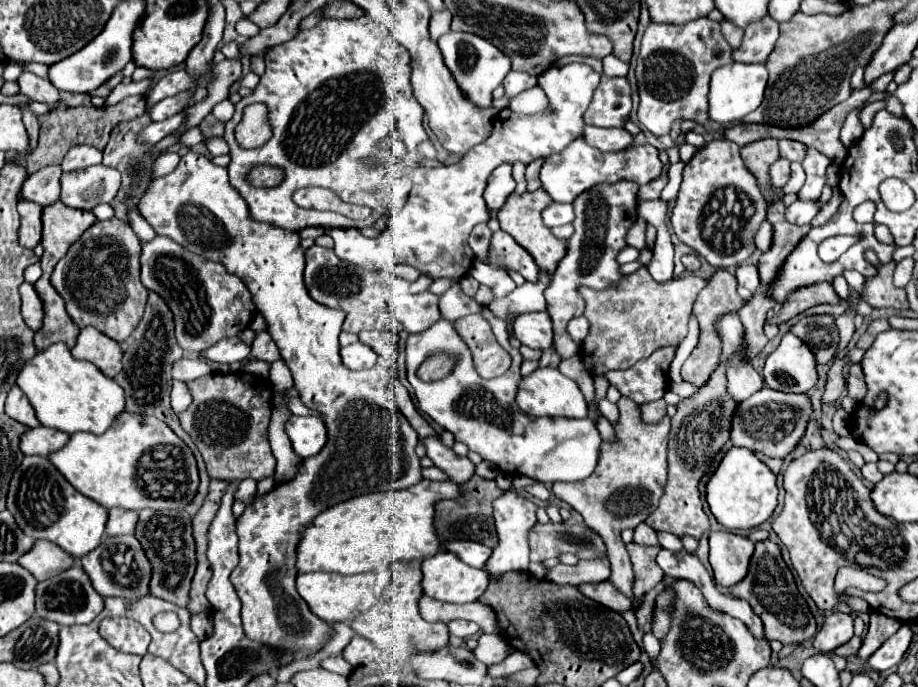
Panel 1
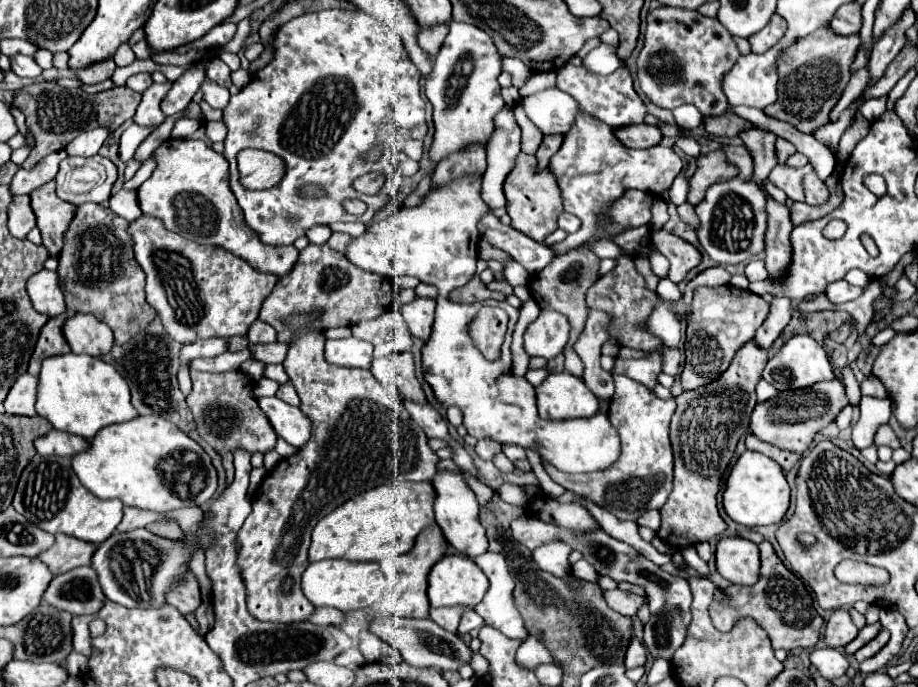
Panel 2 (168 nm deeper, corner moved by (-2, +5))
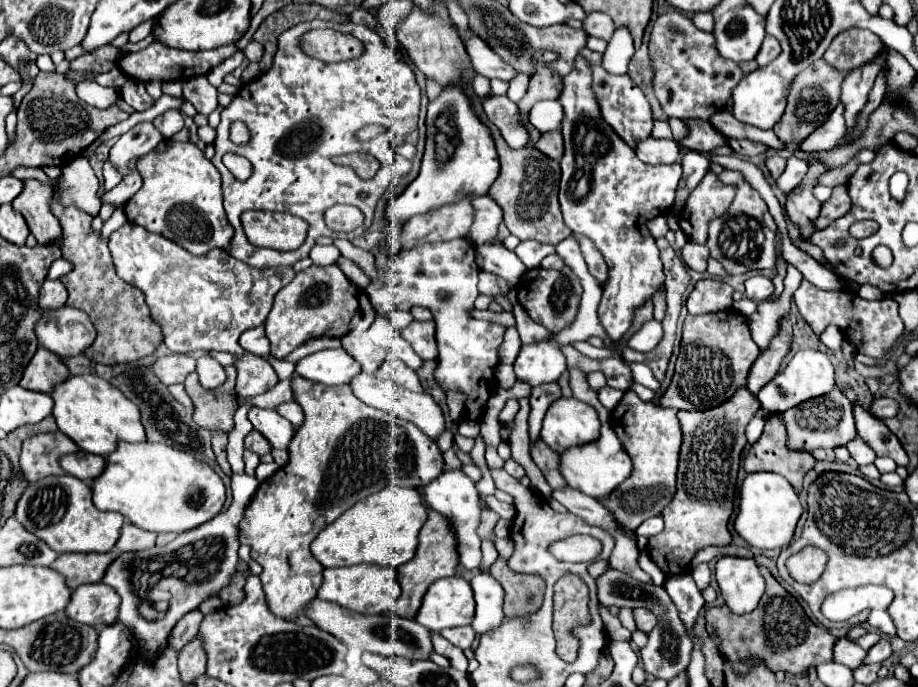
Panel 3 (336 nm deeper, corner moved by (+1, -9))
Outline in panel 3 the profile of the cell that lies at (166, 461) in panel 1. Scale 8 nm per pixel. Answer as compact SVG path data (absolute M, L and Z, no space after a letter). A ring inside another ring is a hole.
M119 443L119 449L107 455L103 475L93 483L93 503L101 511L121 513L145 531L183 533L223 509L225 485L207 463L163 443Z

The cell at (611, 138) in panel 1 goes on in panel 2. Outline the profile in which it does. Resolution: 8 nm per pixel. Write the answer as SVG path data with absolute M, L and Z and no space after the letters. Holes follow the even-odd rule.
M626 125L626 127L618 127L612 129L616 139L622 141L626 147L638 147L638 149L648 149L652 145L658 145L662 139L662 133L652 127L652 125Z

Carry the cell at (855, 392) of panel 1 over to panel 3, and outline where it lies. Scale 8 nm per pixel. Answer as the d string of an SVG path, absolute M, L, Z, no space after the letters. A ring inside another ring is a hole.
M877 397L869 411L871 411L875 417L879 417L879 419L895 417L897 411L899 411L899 403L897 403L895 399L891 399L891 397Z

